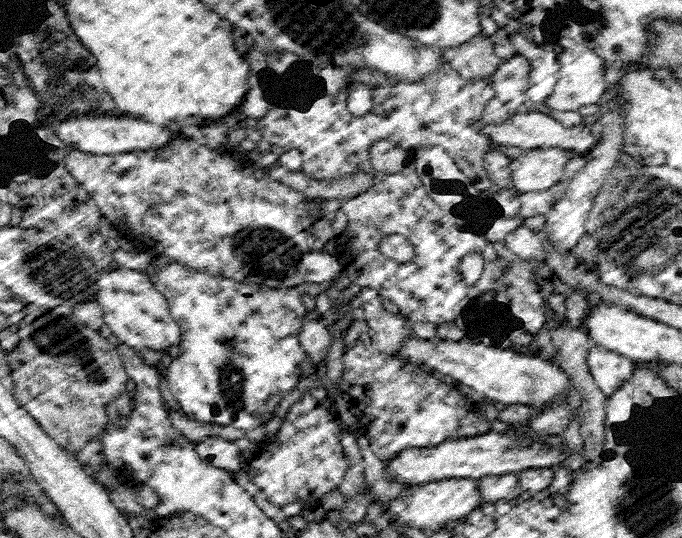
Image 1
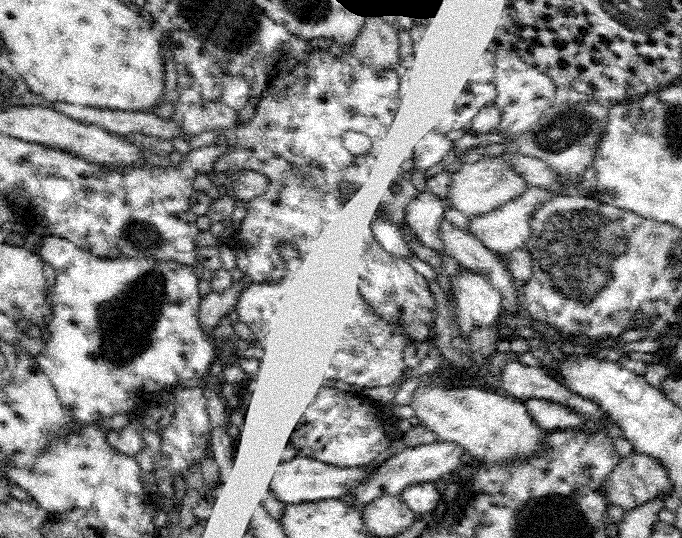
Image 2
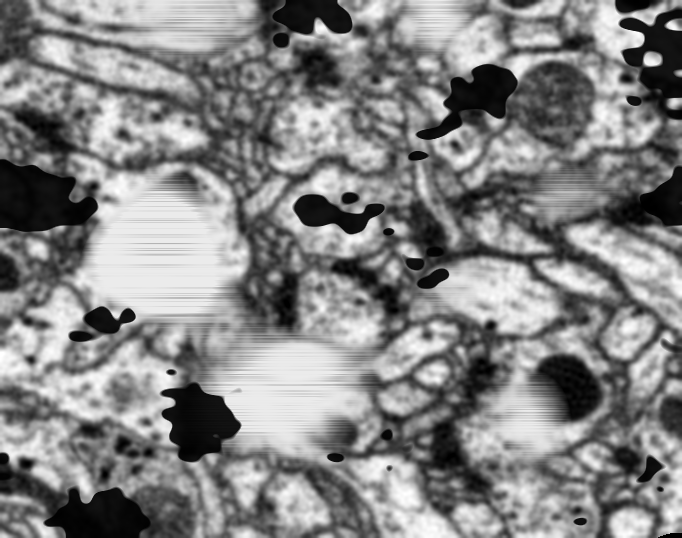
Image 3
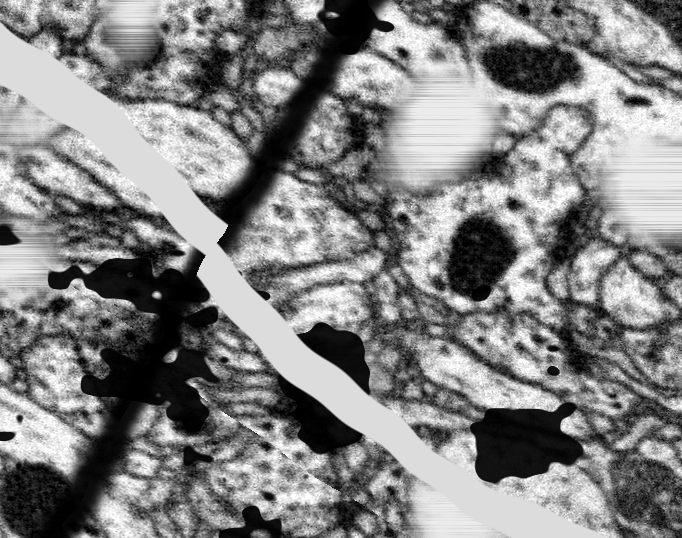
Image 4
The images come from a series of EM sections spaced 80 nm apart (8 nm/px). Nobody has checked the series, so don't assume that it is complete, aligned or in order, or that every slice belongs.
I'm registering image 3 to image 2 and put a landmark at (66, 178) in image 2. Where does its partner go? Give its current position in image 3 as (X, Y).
(83, 96)

